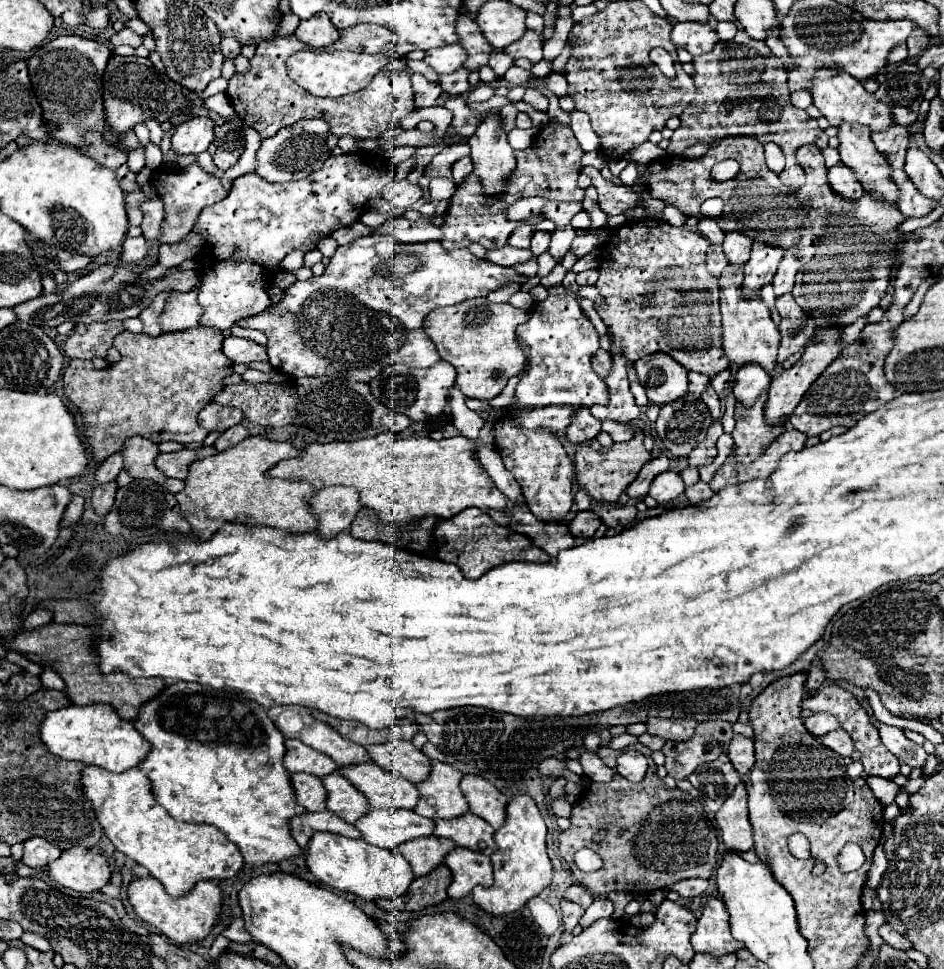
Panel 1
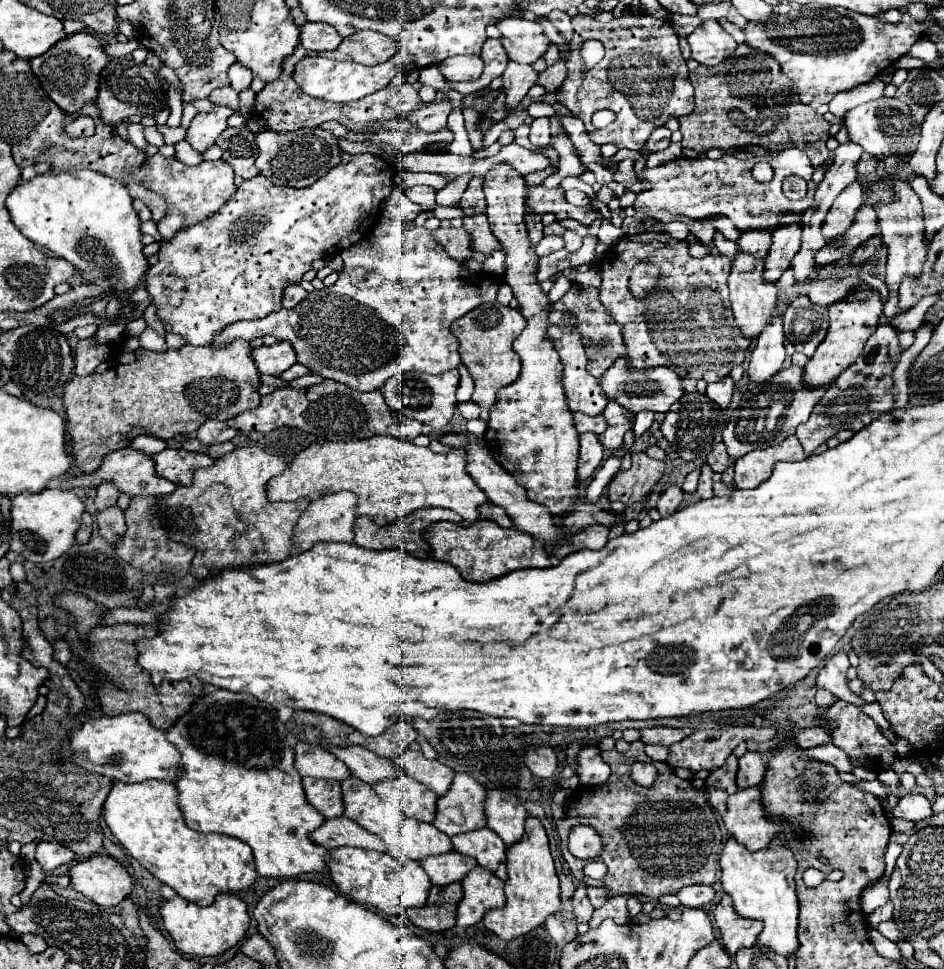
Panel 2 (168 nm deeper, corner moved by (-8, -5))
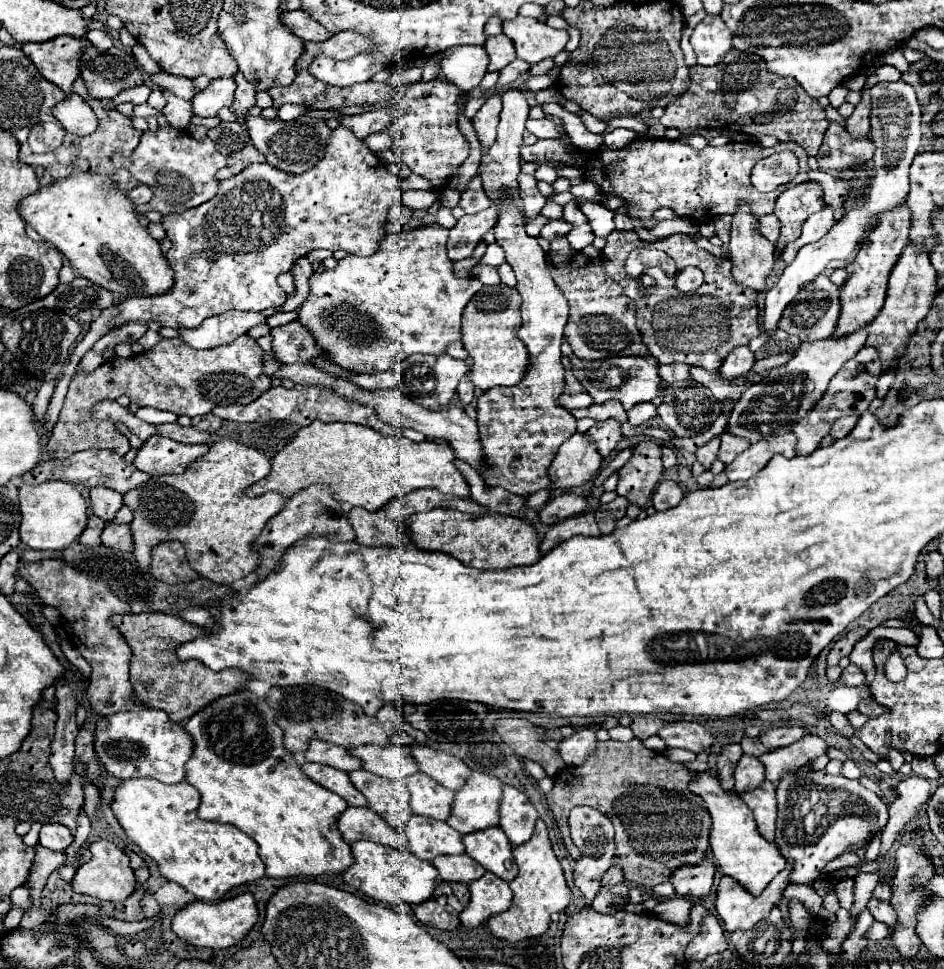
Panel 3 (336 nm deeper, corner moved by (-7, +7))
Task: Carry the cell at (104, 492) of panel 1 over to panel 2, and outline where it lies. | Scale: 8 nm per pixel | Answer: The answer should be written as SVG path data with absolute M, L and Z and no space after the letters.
M110 507L104 509L96 515L98 521L98 533L110 543L116 545L118 537L122 537L122 533L126 533L126 523L124 523L124 513L120 511L120 507Z

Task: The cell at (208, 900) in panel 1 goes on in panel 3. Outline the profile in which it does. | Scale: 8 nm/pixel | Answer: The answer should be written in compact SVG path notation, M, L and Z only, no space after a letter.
M241 893L223 901L207 903L207 901L191 901L171 921L171 929L177 937L185 939L197 947L211 947L211 949L225 949L237 945L247 931L255 925L259 913L255 907L255 899L251 893Z

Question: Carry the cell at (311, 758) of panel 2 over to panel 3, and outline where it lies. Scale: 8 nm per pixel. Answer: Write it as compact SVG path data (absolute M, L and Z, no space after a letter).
M311 739L303 757L305 757L305 761L331 765L331 767L347 771L347 773L361 767L361 761L357 761L357 757L353 757L345 747L339 747L339 745L321 741L321 739Z

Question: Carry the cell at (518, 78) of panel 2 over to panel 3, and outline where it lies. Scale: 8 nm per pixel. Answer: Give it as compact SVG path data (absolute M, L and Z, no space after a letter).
M509 89L501 95L501 99L503 99L503 111L501 111L499 127L497 127L497 139L489 147L487 155L483 155L481 167L479 167L479 173L485 181L485 191L489 193L489 199L497 199L497 193L501 193L501 189L505 189L505 185L509 185L509 189L517 189L517 177L521 173L519 171L521 169L519 147L521 147L521 135L525 131L525 121L529 117L529 105L527 105L527 99L523 97L523 91Z

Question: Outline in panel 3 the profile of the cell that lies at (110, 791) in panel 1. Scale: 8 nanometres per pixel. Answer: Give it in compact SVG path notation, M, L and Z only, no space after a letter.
M141 777L119 781L111 811L125 835L157 861L165 879L179 883L201 901L217 901L231 887L261 879L265 865L257 855L257 843L249 835L233 825L201 821L195 813L197 805L199 793L189 783L165 785L157 779Z

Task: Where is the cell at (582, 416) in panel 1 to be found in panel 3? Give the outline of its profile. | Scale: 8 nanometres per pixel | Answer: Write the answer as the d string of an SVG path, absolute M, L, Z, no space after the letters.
M575 433L569 437L549 467L549 477L557 489L579 487L597 475L603 463L601 453L593 445L587 433Z

